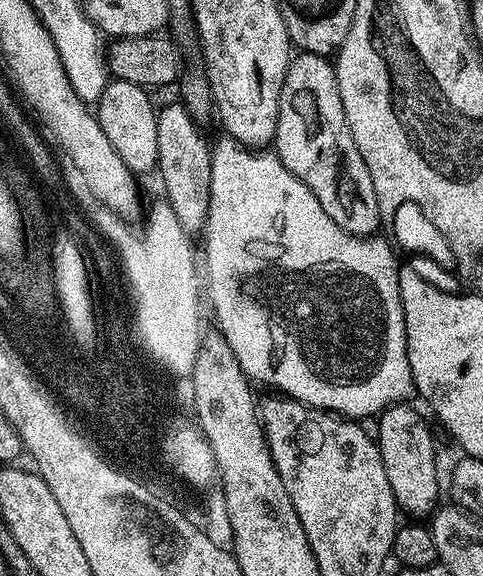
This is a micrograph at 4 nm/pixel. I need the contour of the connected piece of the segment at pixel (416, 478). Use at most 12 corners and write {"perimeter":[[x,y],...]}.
{"perimeter":[[412,404],[377,417],[377,450],[402,514],[438,508],[437,449]]}

